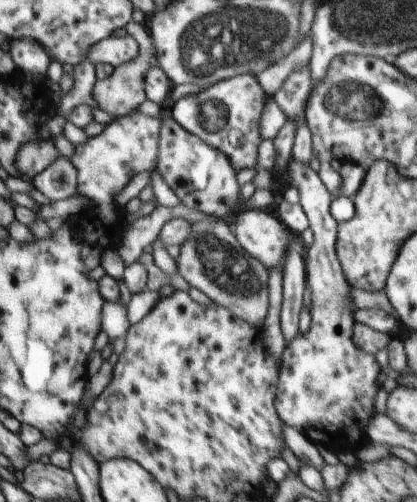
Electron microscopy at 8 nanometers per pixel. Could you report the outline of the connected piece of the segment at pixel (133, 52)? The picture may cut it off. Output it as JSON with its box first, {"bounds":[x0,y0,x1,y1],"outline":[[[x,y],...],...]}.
{"bounds":[87,35,139,67],"outline":[[[112,35],[88,48],[87,59],[94,65],[105,63],[118,67],[139,56],[139,45],[136,39],[128,35]]]}

